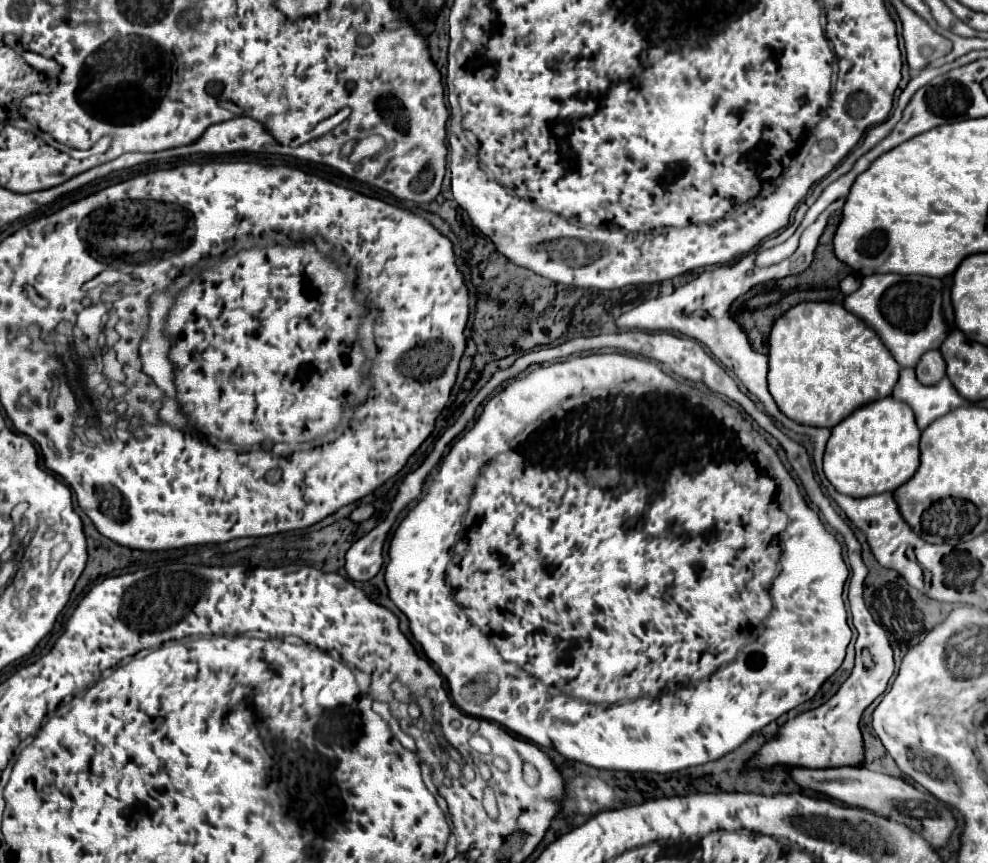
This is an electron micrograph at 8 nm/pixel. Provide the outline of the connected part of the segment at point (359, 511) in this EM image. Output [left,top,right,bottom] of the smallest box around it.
[349,505,373,523]

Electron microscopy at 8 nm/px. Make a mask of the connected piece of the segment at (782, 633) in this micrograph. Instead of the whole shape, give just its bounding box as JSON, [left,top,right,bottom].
[385,352,851,773]

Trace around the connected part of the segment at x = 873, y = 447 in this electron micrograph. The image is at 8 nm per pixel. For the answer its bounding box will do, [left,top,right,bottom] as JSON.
[823,397,921,497]

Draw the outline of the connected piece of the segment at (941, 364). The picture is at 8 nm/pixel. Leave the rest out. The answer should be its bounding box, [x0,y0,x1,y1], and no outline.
[915,351,945,385]

